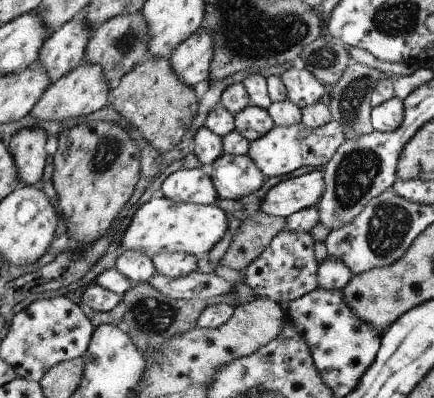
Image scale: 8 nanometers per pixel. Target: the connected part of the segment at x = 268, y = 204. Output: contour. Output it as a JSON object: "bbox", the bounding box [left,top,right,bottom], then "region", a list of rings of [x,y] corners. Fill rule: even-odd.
{"bbox":[259,171,325,218],"region":[[[311,171],[303,175],[283,179],[273,185],[259,203],[259,212],[265,215],[286,218],[305,207],[316,205],[325,182],[322,171]]]}

